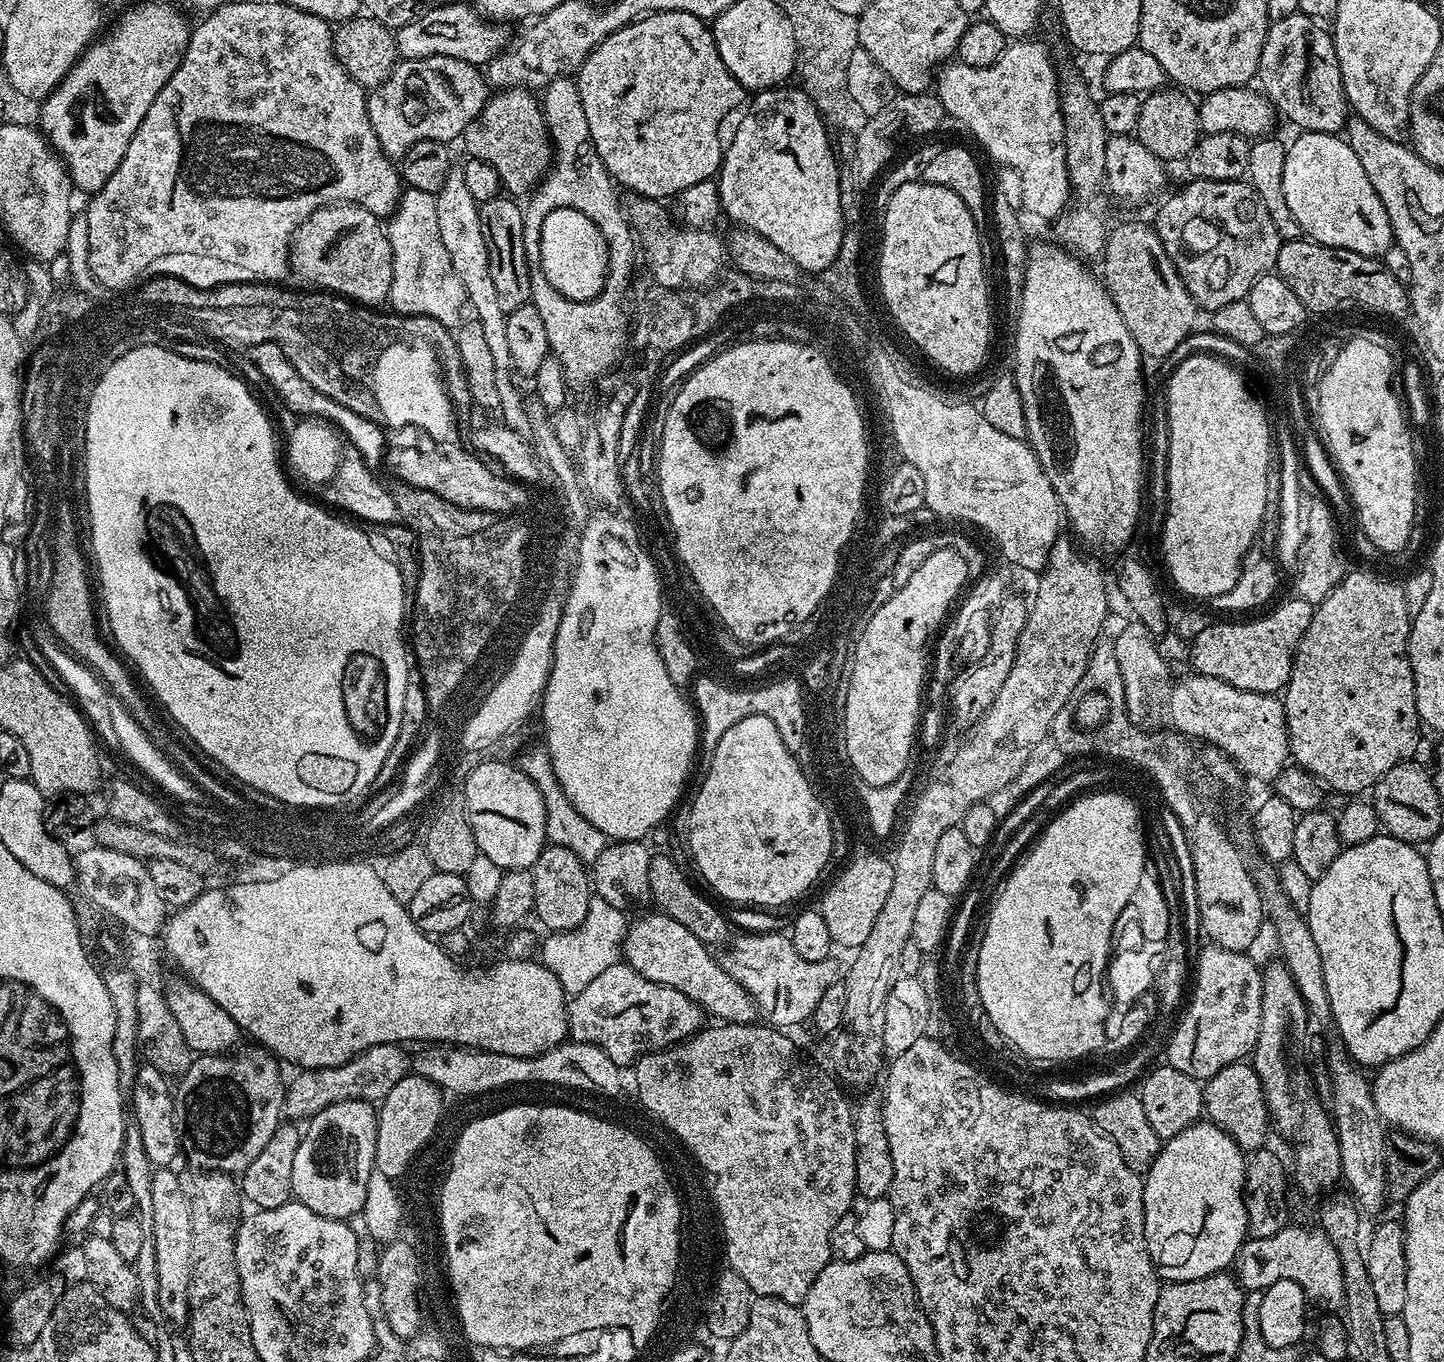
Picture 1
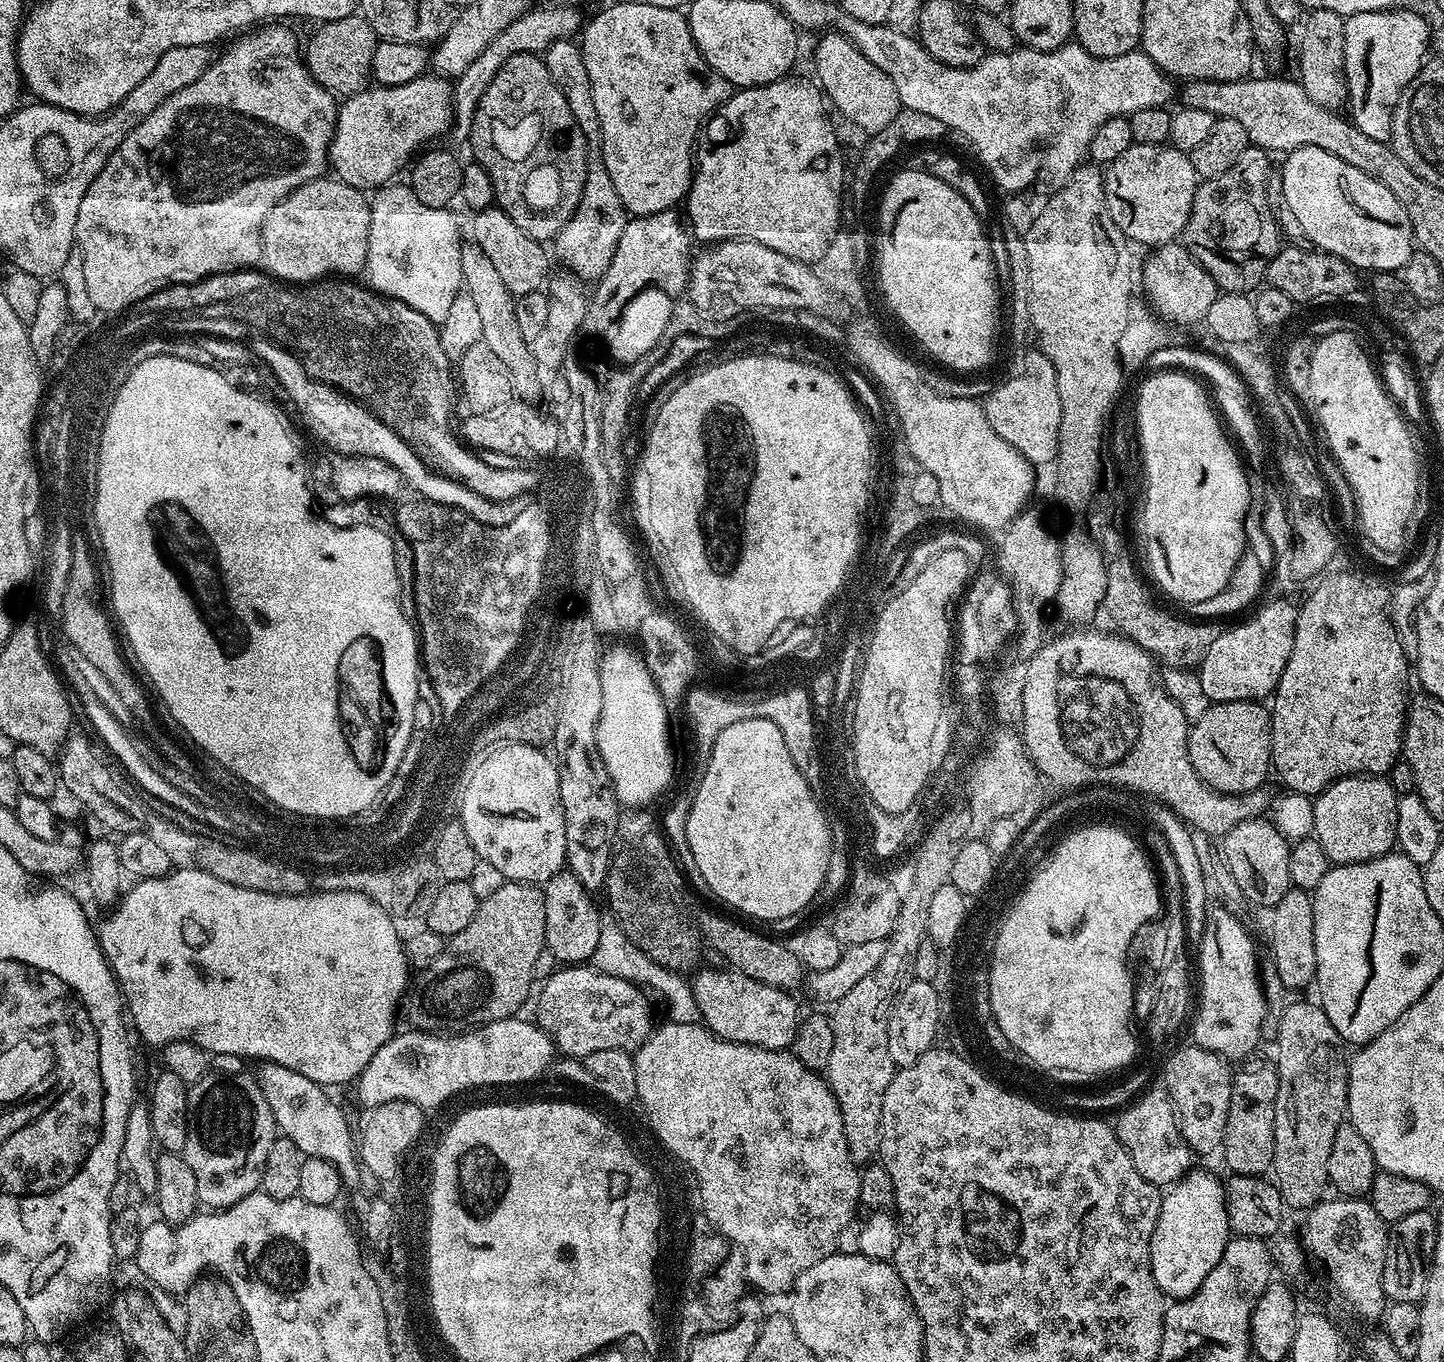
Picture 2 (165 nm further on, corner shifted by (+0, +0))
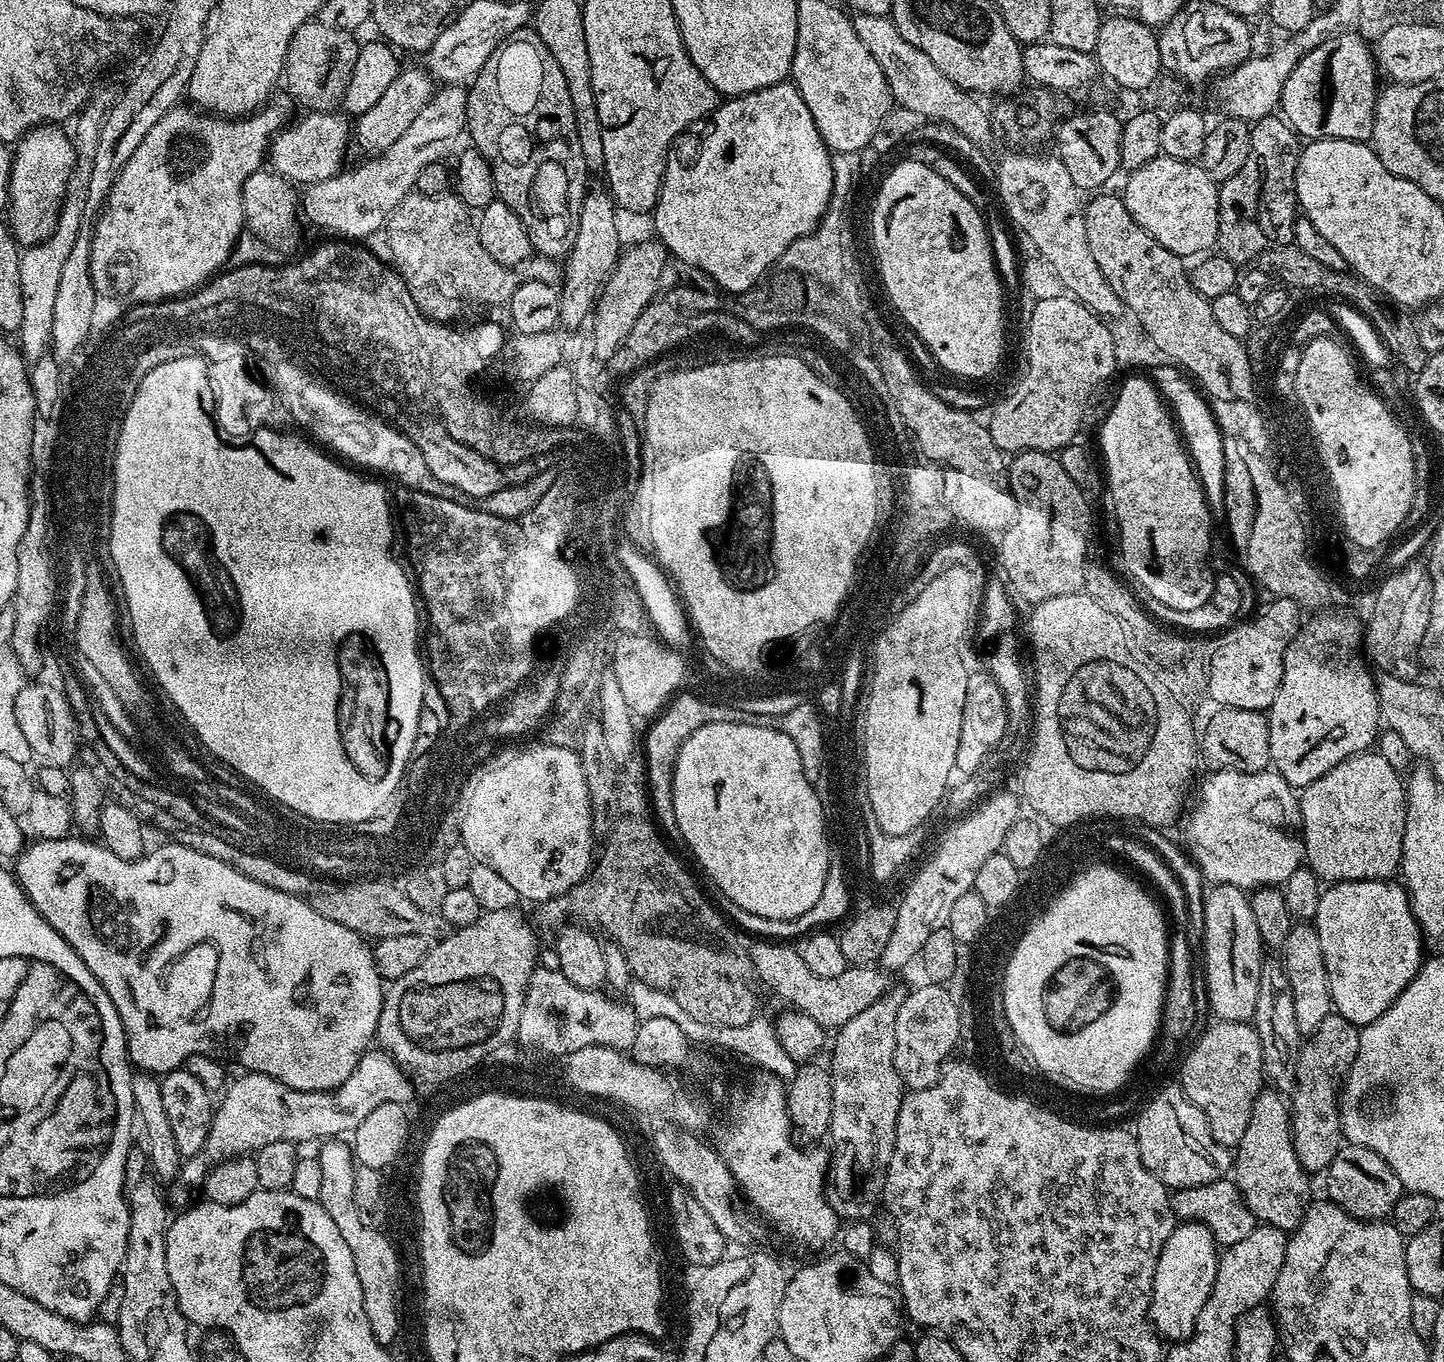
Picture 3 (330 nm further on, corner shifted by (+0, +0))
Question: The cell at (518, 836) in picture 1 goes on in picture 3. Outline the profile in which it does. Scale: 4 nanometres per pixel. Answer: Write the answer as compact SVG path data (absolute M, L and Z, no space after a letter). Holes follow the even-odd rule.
M558 742L552 744L540 744L537 748L524 748L521 752L516 752L513 756L506 755L500 758L496 766L490 766L488 772L474 774L472 784L468 784L468 789L464 791L464 827L466 845L472 848L474 858L482 866L490 866L502 877L505 882L510 882L514 890L518 890L521 901L536 900L543 902L553 900L562 894L569 892L573 886L579 884L588 875L594 863L594 848L592 852L592 832L594 833L594 805L589 796L584 796L584 776L580 776L580 764L576 764L572 749L564 748Z

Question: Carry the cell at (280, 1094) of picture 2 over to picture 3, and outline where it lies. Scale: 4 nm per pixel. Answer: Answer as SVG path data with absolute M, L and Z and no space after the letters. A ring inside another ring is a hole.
M332 1138L321 1143L319 1148L318 1159L322 1166L322 1194L319 1202L326 1214L330 1214L334 1226L338 1226L346 1246L350 1246L354 1270L358 1270L358 1282L362 1282L366 1318L374 1338L378 1338L380 1344L392 1346L392 1332L396 1332L396 1256L392 1256L392 1248L388 1248L378 1230L362 1226L362 1217L358 1215L354 1200L354 1174L358 1165L351 1147L343 1139Z

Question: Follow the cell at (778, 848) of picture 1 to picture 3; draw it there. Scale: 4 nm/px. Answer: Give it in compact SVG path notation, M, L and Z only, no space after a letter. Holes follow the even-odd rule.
M760 723L754 724L707 724L690 738L680 743L676 751L676 765L672 771L672 793L674 794L674 818L676 819L676 832L684 839L686 847L692 851L694 859L700 863L700 868L716 883L716 888L741 912L758 914L762 918L771 920L789 920L798 918L798 914L806 914L814 902L818 902L820 883L825 882L824 876L824 828L820 828L820 804L816 804L816 796L812 796L812 788L804 776L800 776L800 761L798 746L786 734L773 728L764 728Z

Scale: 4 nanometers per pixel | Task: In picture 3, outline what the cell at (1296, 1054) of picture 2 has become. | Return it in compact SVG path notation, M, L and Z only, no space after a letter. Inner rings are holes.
M1330 1015L1301 1043L1297 1058L1296 1086L1290 1093L1292 1141L1298 1162L1309 1174L1323 1173L1342 1147L1340 1093L1344 1078L1358 1054L1360 1028L1346 1018Z

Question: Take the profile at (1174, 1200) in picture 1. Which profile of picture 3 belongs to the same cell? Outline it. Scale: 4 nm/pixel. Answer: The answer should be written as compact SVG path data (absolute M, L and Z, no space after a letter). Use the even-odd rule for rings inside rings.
M1199 1222L1177 1223L1170 1238L1166 1238L1166 1246L1162 1246L1162 1254L1158 1258L1158 1266L1154 1270L1152 1305L1148 1311L1152 1318L1153 1328L1165 1341L1179 1342L1188 1340L1192 1336L1198 1322L1198 1314L1202 1314L1202 1306L1206 1306L1206 1298L1210 1298L1210 1290L1214 1286L1214 1278L1216 1277L1217 1263L1218 1245L1210 1234L1210 1230Z

